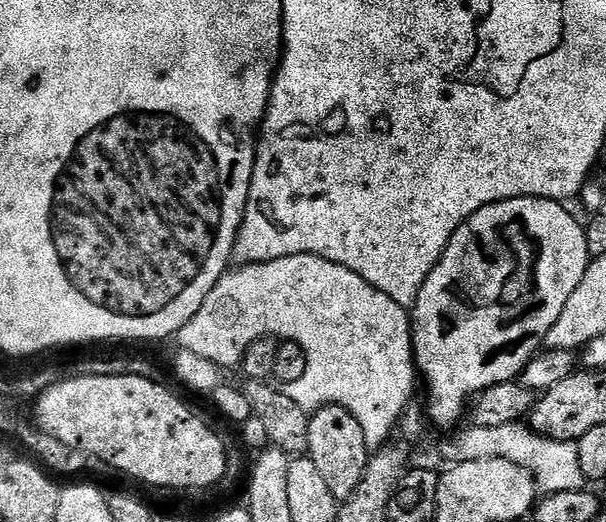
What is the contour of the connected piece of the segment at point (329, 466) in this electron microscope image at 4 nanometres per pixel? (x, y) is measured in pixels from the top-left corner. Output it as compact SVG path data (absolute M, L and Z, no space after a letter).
M323 406L310 415L310 420L307 454L313 464L317 464L329 492L333 492L335 498L346 500L357 492L357 484L361 484L361 476L365 476L369 457L365 432L361 432L361 424L357 424L354 416L340 406Z

